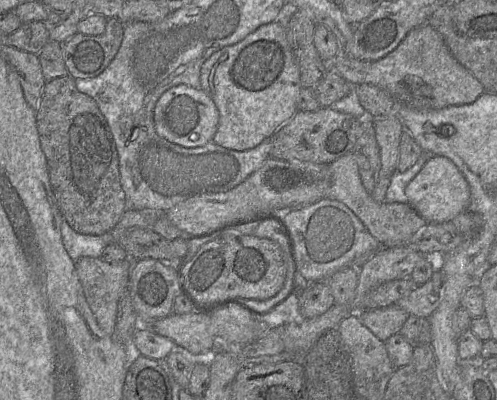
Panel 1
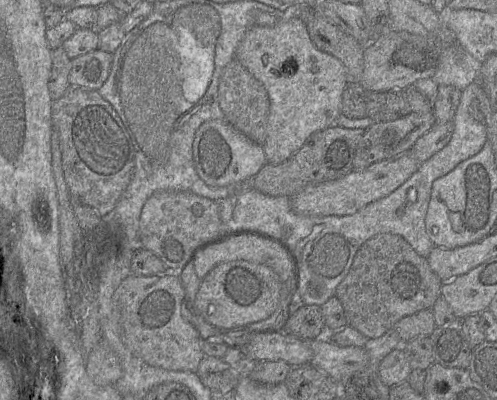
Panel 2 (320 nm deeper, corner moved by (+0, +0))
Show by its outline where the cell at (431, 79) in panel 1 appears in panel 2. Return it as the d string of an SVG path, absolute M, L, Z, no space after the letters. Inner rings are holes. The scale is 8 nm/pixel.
M282 13L282 19L274 26L252 26L235 58L264 85L269 96L270 112L262 146L268 163L285 162L315 132L336 124L342 92L350 77L338 58L316 48L299 16Z

